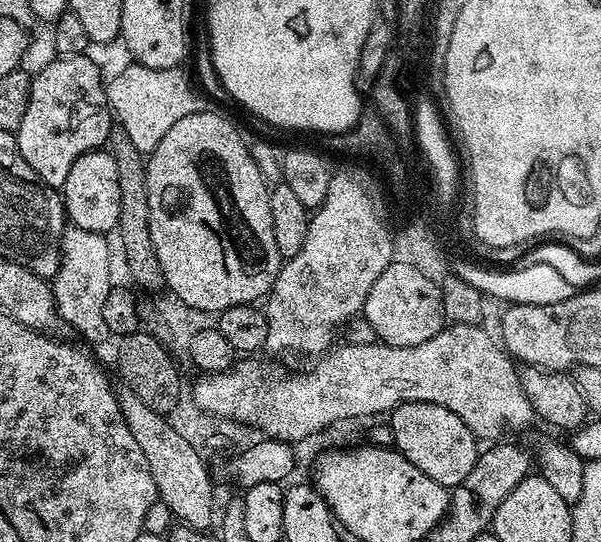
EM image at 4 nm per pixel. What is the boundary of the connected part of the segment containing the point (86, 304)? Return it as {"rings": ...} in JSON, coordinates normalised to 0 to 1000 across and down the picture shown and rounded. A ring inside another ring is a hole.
{"rings":[[[123,417],[111,419],[101,435],[100,496],[87,513],[93,570],[98,572],[108,600],[130,609],[136,622],[153,631],[166,631],[183,616],[170,581],[176,550],[190,530],[183,454],[178,443],[171,430]]]}

